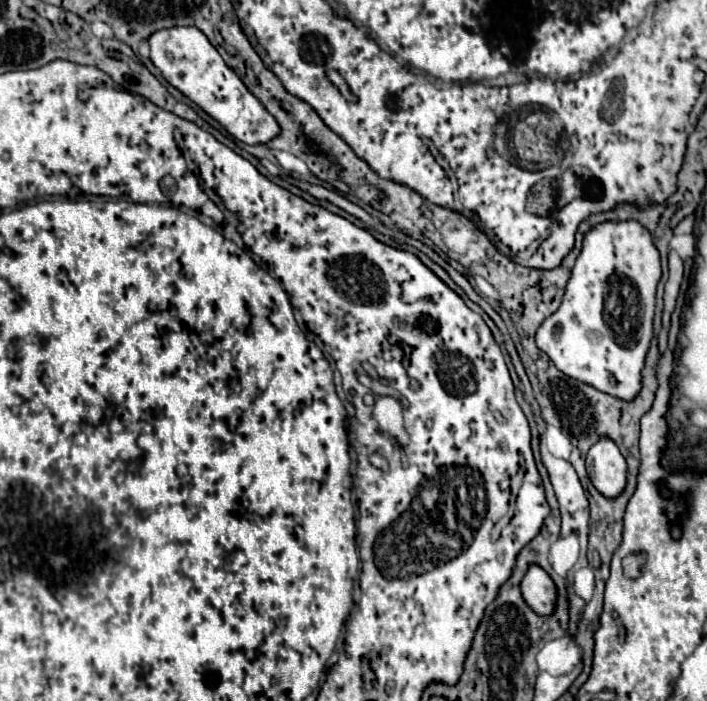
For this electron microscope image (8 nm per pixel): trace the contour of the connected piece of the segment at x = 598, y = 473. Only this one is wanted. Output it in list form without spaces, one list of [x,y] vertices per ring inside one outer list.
[[[606,435],[590,447],[586,471],[594,487],[606,497],[616,497],[626,485],[626,461],[616,443]]]

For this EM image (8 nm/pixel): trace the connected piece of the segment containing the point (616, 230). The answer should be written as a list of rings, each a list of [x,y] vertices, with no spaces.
[[[628,219],[594,225],[582,239],[582,249],[572,267],[562,307],[536,331],[538,349],[544,351],[564,375],[584,381],[608,395],[634,399],[640,391],[640,371],[652,339],[656,285],[660,277],[660,253],[642,223]]]

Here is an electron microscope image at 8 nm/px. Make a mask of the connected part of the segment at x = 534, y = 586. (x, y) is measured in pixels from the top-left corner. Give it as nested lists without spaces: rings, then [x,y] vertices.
[[[528,565],[528,571],[524,573],[520,581],[520,591],[524,601],[538,613],[538,615],[550,615],[554,611],[554,597],[556,597],[556,587],[550,575],[538,567],[538,565]]]

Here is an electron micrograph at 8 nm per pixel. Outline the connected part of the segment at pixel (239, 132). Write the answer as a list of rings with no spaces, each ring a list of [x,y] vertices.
[[[196,27],[160,29],[148,37],[148,43],[150,43],[150,59],[160,69],[162,77],[178,91],[182,91],[198,107],[202,107],[212,119],[216,119],[232,137],[248,145],[264,145],[280,135],[276,119],[248,91],[242,79],[224,63],[216,47],[208,41],[208,37],[200,29]]]

